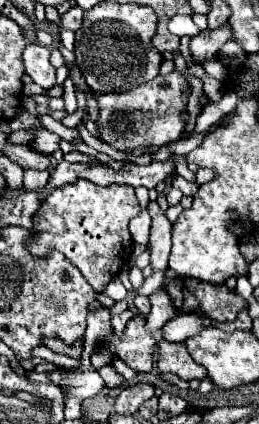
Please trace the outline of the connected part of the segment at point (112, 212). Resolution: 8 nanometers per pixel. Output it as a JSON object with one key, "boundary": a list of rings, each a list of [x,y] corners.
{"boundary":[[[77,180],[57,188],[57,202],[53,198],[55,194],[49,194],[37,212],[37,222],[33,224],[33,236],[37,236],[37,240],[33,240],[33,252],[57,248],[79,268],[97,292],[103,292],[103,286],[119,274],[131,254],[133,242],[127,224],[141,212],[135,189],[127,184],[101,187]]]}

